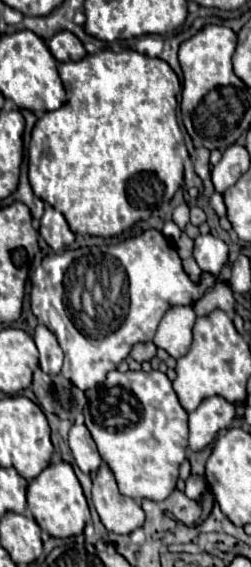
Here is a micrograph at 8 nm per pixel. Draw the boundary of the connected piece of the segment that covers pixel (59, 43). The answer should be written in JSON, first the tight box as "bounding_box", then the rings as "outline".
{"bounding_box":[49,32,87,62],"outline":[[[59,32],[49,40],[49,50],[57,62],[69,62],[69,60],[79,60],[87,52],[81,44],[81,40],[71,34],[71,32]]]}

